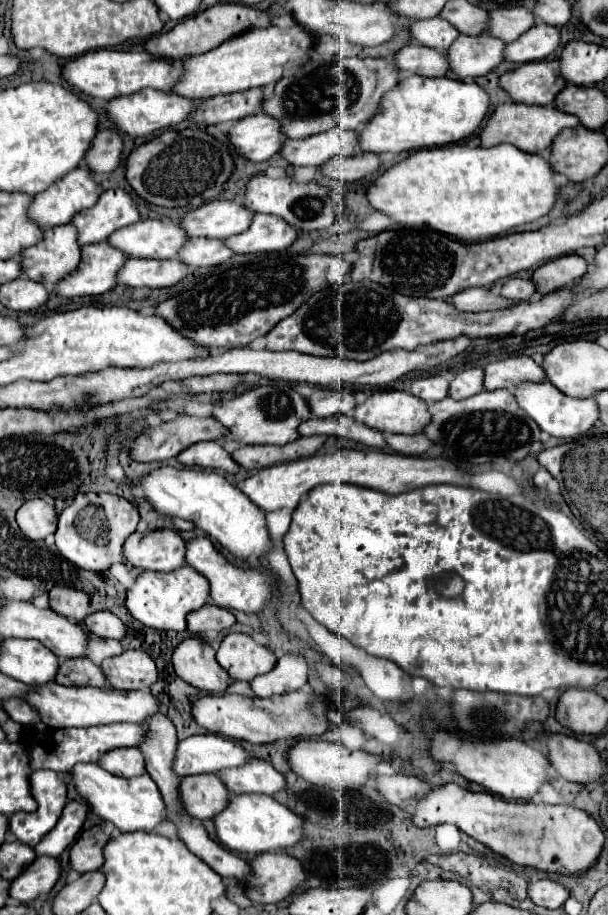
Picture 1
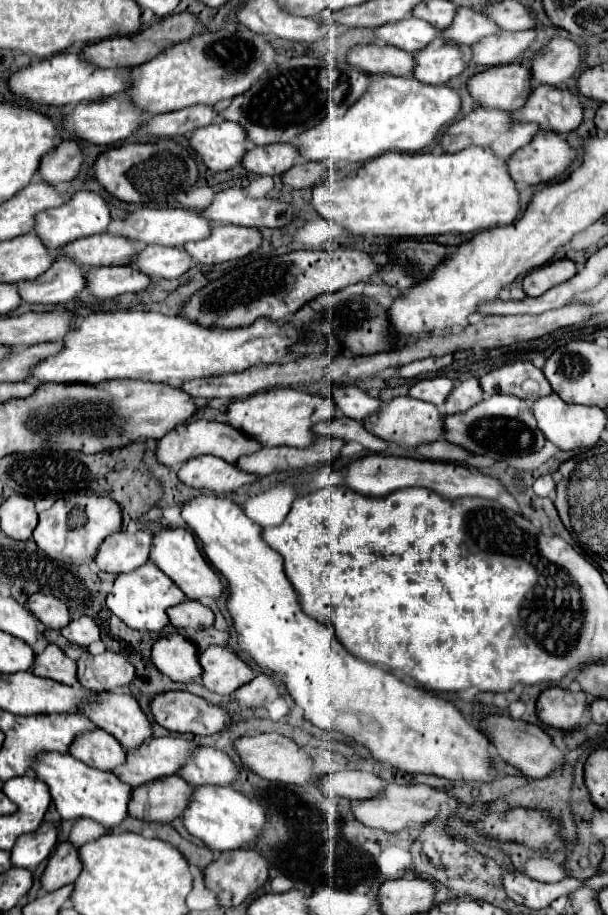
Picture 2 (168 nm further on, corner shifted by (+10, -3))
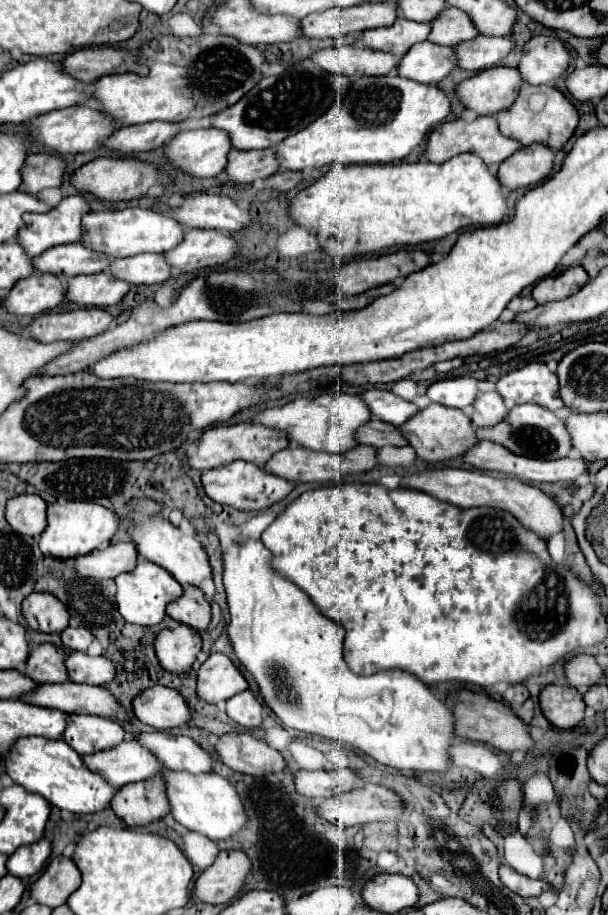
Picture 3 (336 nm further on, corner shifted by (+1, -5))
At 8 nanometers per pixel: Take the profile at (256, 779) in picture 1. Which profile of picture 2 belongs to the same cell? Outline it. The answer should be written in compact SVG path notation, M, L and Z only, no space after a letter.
M197 747L177 773L189 785L231 785L239 777L235 763L213 747Z

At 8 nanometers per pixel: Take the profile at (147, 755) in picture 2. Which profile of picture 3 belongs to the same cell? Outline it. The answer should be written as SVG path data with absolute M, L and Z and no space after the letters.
M126 737L124 743L114 747L114 751L100 751L98 755L82 759L90 767L90 771L98 771L118 789L128 783L150 779L164 767L158 757L134 737Z

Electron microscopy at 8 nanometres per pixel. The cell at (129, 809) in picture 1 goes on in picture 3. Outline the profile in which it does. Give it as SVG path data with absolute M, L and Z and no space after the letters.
M24 739L18 743L18 751L10 755L10 763L6 765L6 773L14 783L26 787L32 793L40 793L58 809L66 809L76 815L98 813L110 807L114 795L118 793L102 775L86 769L82 757L66 743L66 741L50 741L50 739Z

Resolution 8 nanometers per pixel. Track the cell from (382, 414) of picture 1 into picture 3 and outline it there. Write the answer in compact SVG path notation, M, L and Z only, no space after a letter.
M430 403L426 409L418 411L418 415L414 415L406 423L402 423L398 427L398 431L416 449L416 455L428 463L438 463L438 461L446 461L450 457L458 457L458 455L462 455L462 451L468 451L476 443L476 435L474 435L470 417L460 409L450 409L450 407L444 407L438 403Z

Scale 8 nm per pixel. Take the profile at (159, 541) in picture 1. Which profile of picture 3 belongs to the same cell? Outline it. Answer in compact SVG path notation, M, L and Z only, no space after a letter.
M134 541L114 543L92 551L90 555L76 557L76 571L82 577L114 579L120 573L132 571L138 561L138 547Z

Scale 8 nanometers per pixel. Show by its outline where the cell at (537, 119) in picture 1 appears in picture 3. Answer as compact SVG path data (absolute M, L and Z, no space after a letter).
M486 115L486 117L476 117L474 121L448 121L438 125L428 139L428 149L426 149L426 159L434 161L434 163L442 163L444 159L450 159L454 155L460 153L474 153L478 155L484 163L488 163L490 167L498 167L504 159L508 159L514 151L518 151L522 145L516 139L504 137L498 129L498 121L494 115Z

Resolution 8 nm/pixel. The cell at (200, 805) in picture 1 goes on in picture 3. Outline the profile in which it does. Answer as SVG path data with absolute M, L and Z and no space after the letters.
M154 775L152 779L146 779L142 783L132 783L130 787L122 787L120 793L114 799L112 811L128 825L146 825L152 821L160 821L170 813L170 803L166 795L166 779L162 775Z

